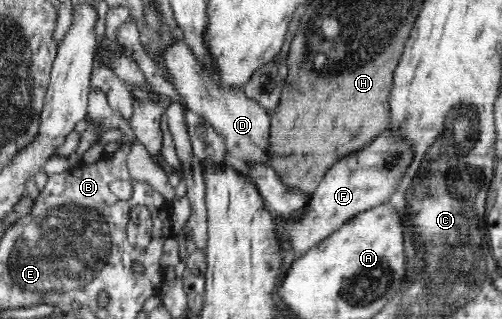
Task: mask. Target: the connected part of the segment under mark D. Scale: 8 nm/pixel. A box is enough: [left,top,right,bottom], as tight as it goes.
[162,40,271,173]

